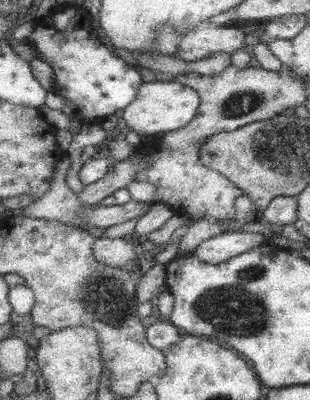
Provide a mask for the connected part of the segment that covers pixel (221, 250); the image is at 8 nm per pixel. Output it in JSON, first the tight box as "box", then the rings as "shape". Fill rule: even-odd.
{"box":[179,229,265,264],"shape":[[[226,229],[221,235],[203,241],[194,253],[179,253],[179,256],[189,257],[193,254],[207,263],[220,264],[251,251],[265,242],[265,237],[261,232],[227,231]]]}

